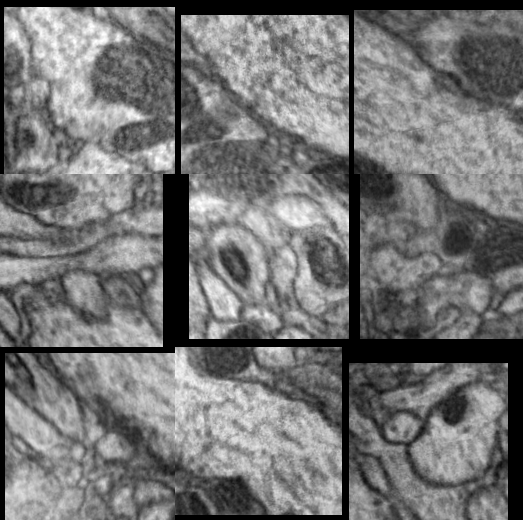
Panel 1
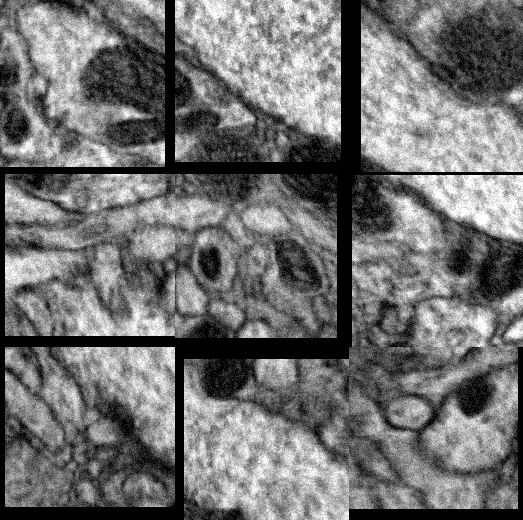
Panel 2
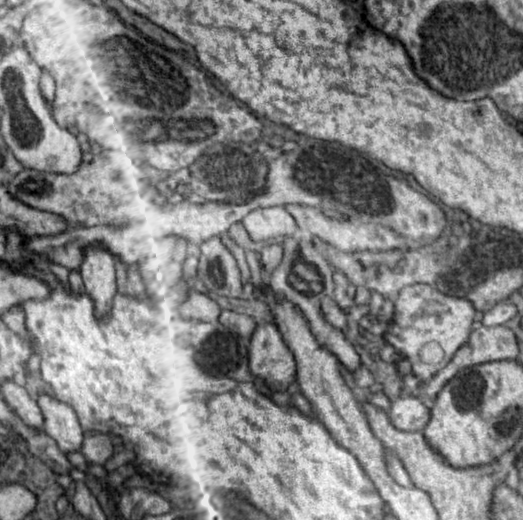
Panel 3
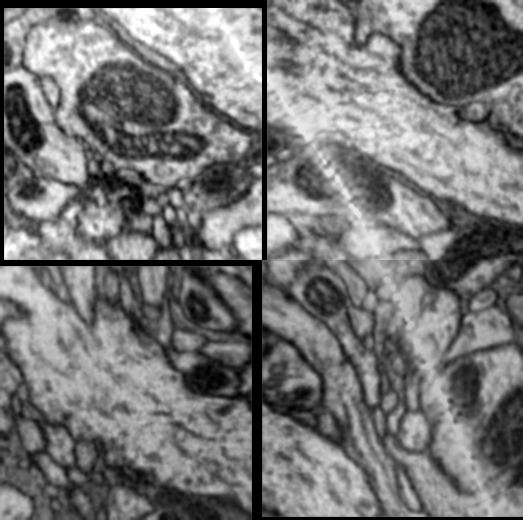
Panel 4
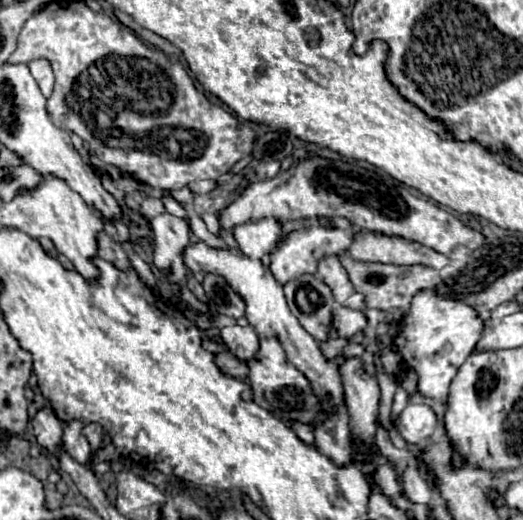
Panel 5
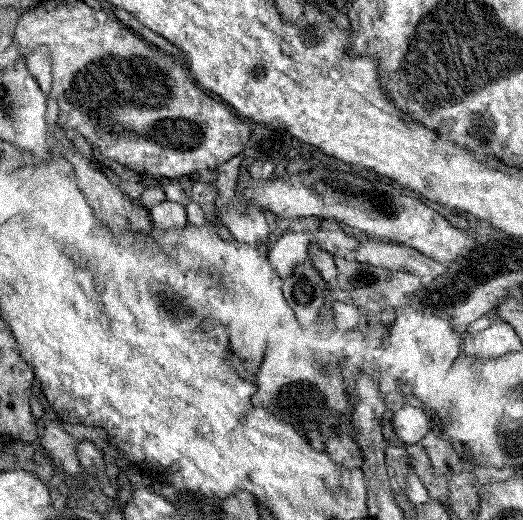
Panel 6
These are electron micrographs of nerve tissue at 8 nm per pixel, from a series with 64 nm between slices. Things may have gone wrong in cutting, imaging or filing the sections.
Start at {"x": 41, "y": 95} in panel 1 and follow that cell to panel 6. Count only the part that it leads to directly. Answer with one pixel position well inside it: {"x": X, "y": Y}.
{"x": 39, "y": 62}

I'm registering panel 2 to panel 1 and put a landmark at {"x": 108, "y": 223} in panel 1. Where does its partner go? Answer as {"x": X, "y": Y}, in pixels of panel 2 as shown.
{"x": 138, "y": 209}

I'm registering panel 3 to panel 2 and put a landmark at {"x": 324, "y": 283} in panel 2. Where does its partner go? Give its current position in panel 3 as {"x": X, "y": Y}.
{"x": 329, "y": 282}

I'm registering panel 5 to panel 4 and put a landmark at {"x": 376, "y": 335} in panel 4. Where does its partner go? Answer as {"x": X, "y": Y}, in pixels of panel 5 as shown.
{"x": 361, "y": 335}

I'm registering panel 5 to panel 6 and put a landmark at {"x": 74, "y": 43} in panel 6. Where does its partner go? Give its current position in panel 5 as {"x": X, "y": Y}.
{"x": 78, "y": 48}

